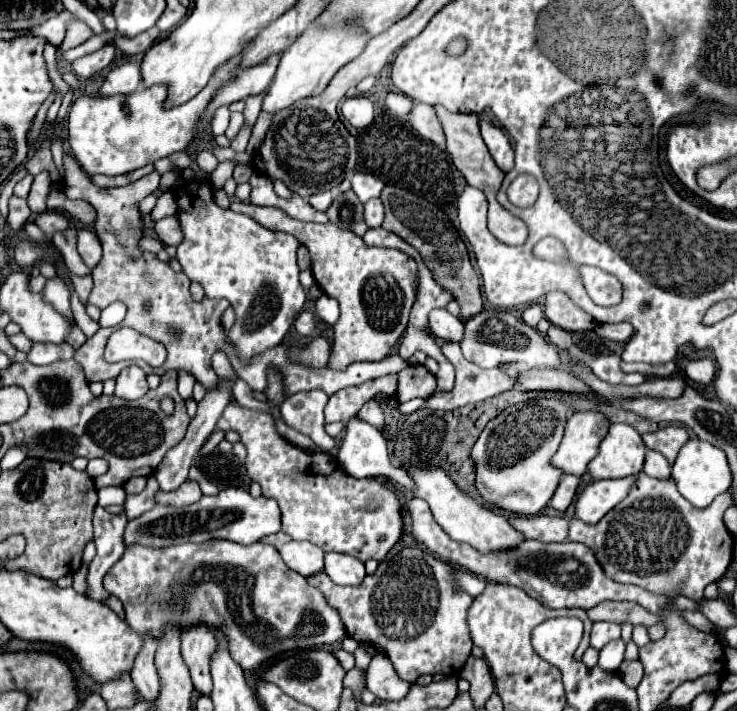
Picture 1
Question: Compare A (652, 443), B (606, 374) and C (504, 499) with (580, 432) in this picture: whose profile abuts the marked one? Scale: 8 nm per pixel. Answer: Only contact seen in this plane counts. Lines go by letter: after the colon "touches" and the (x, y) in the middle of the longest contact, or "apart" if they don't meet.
A: apart
B: apart
C: touches (559, 445)

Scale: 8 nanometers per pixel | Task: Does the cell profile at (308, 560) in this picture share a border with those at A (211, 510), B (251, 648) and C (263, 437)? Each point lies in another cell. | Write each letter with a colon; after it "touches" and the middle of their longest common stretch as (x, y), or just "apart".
A: touches (268, 534)
B: touches (283, 559)
C: touches (302, 540)

